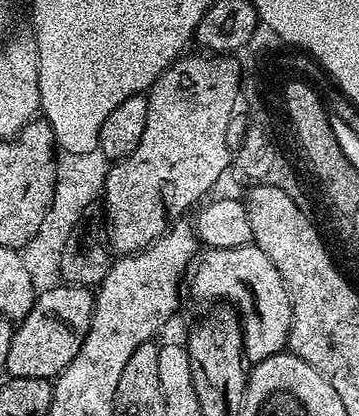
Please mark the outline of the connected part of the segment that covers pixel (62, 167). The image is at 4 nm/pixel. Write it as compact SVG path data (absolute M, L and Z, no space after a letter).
M100 150L83 154L62 152L57 157L55 195L52 196L51 207L48 208L39 231L20 250L23 265L34 284L51 285L60 278L59 264L63 248L82 224L80 221L85 211L102 194L110 168L111 163Z

